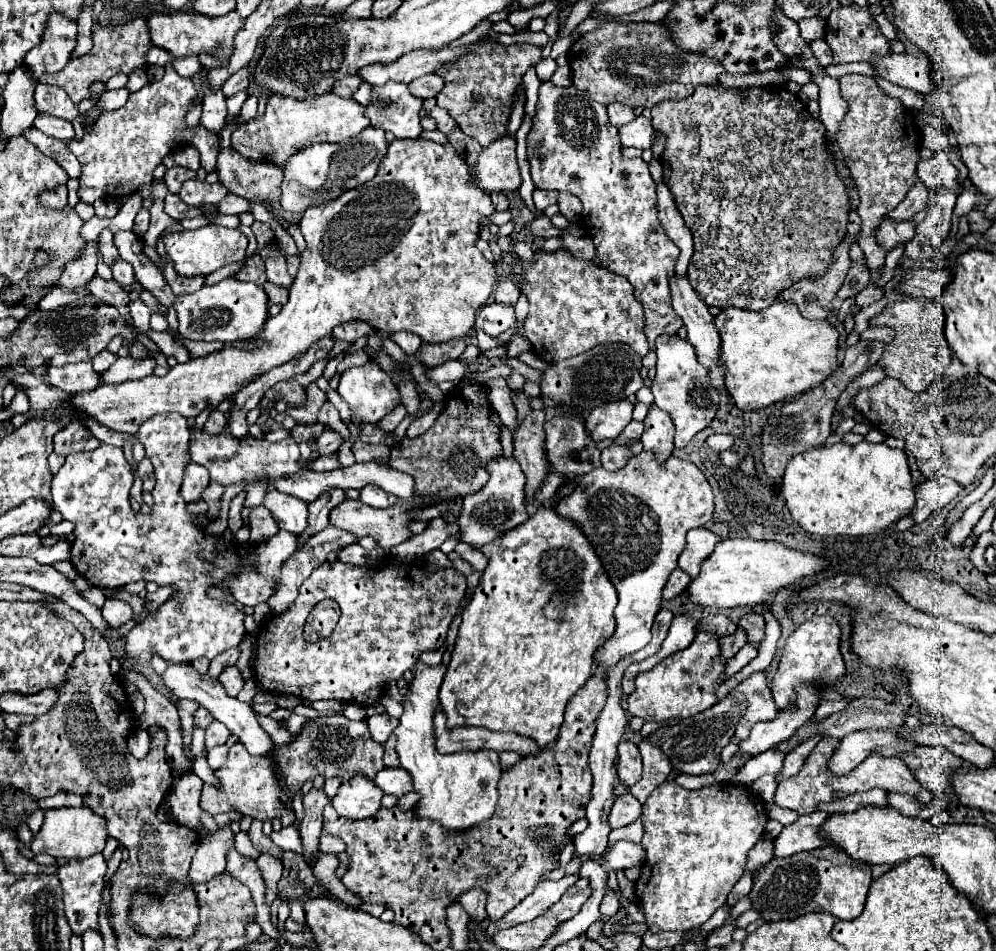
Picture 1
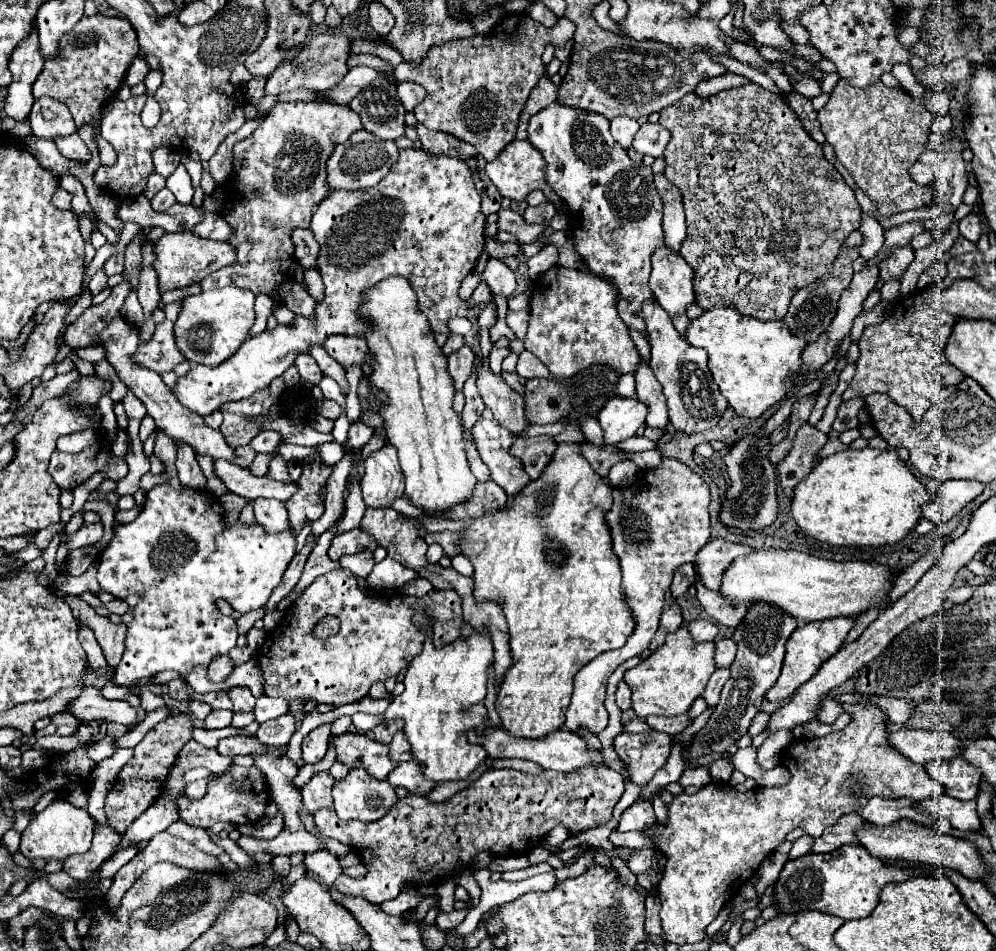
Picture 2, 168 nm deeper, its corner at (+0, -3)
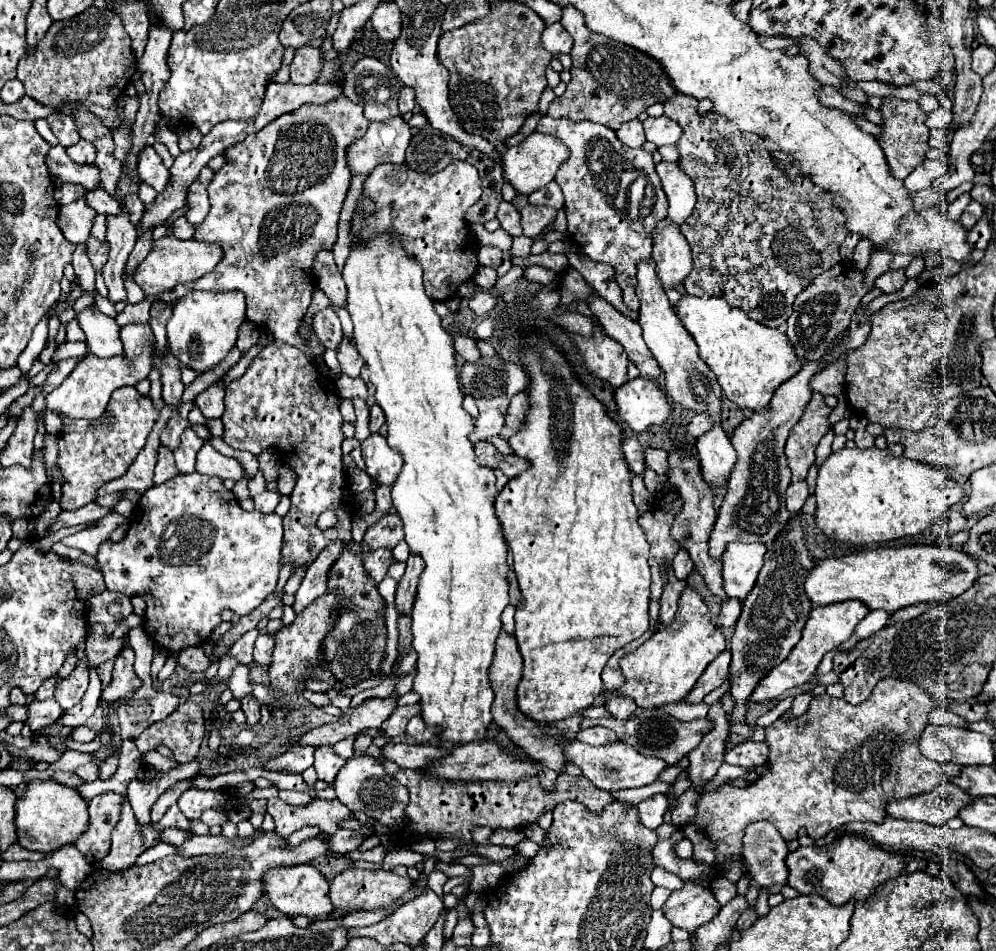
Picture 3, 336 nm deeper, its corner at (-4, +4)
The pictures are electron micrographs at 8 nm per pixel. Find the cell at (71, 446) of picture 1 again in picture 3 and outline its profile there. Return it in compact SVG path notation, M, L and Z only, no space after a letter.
M46 411L44 421L46 421L46 431L48 431L50 435L56 435L56 437L58 437L58 435L62 433L64 423L62 423L62 417L60 417L60 415L56 415L54 411Z

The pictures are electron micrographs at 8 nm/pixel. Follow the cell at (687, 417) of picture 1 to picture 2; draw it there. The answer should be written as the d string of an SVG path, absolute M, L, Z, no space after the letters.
M648 300L642 304L642 314L646 324L646 340L652 350L650 368L654 370L656 380L664 386L666 408L668 408L668 418L672 426L684 434L704 432L706 428L716 426L724 410L728 408L728 404L720 396L718 386L712 380L706 352L700 348L688 346L688 342L672 326L670 316L654 300Z

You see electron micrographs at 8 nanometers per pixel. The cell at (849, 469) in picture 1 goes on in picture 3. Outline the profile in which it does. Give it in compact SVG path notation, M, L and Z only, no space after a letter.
M840 449L834 451L818 469L816 481L816 525L822 533L830 539L852 543L852 545L866 545L866 543L882 543L892 541L908 535L916 535L924 531L932 521L942 519L952 505L956 505L964 495L964 489L958 487L946 473L934 469L930 465L922 465L918 461L906 457L892 457L888 449Z

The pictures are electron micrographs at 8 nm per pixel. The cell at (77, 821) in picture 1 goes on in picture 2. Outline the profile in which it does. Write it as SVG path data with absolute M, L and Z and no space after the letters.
M54 800L42 812L34 814L32 822L22 832L20 852L26 858L56 858L66 860L72 854L88 852L94 836L94 820L84 808L76 808L66 800Z

